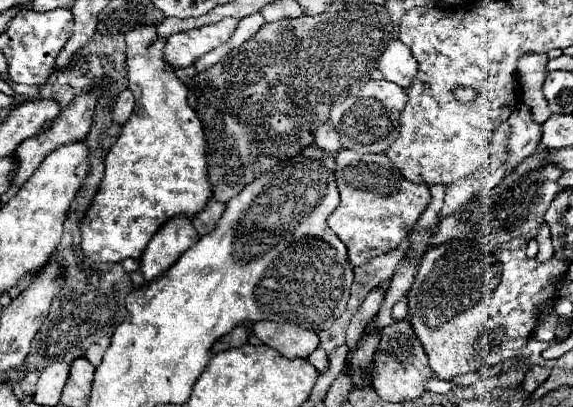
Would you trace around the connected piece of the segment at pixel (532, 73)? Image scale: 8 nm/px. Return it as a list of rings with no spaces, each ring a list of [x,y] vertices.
[[[526,53],[518,59],[518,79],[524,93],[524,103],[532,109],[532,119],[542,123],[546,115],[552,115],[542,95],[542,81],[546,75],[546,54]]]

